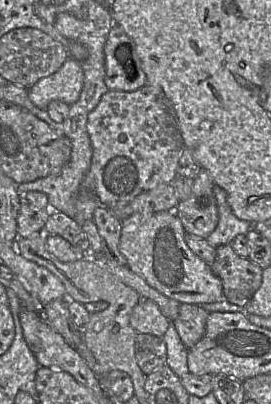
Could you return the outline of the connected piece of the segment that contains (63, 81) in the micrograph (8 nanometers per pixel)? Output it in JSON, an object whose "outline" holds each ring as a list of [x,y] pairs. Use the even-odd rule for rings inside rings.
{"outline":[[[68,58],[58,71],[28,88],[28,96],[40,109],[46,109],[51,101],[72,105],[80,97],[83,80],[84,74],[80,63]]]}

